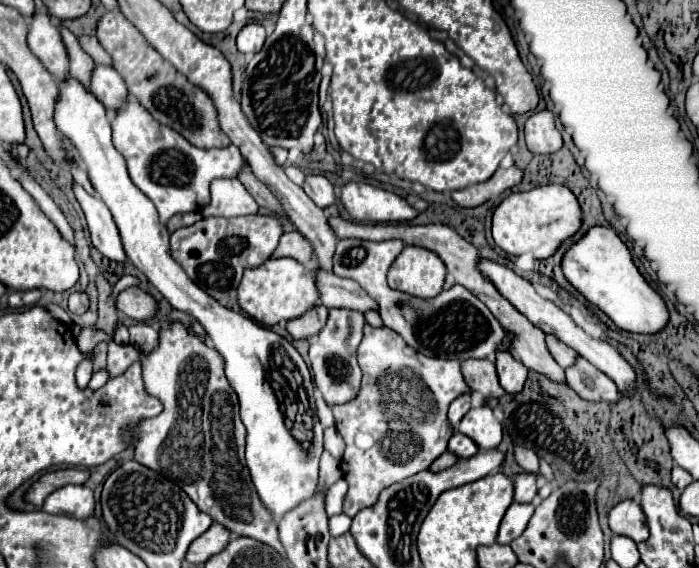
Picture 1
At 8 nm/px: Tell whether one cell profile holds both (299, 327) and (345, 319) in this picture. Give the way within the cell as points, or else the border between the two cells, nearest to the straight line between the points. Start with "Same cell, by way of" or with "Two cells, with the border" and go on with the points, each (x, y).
Two cells, with the border (311, 340), (313, 337), (316, 337), (320, 333), (320, 330), (322, 330), (322, 328), (324, 328), (324, 326), (326, 325), (329, 316), (329, 311)

